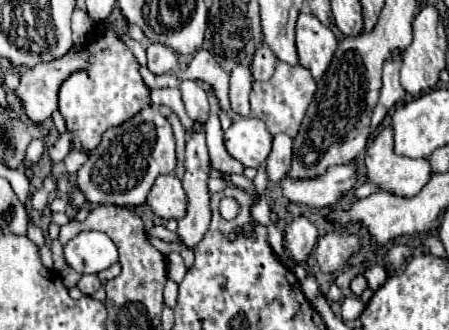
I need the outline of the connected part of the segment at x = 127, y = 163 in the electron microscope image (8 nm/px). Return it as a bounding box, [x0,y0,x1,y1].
[77,107,175,207]

